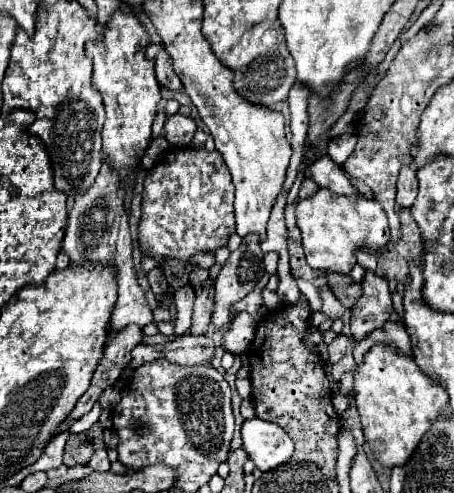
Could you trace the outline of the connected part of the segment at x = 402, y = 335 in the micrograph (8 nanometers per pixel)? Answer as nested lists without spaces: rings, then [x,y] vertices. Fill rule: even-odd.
[[[388,321],[384,327],[376,329],[364,341],[360,341],[360,343],[354,345],[354,359],[356,359],[356,363],[362,363],[364,361],[364,353],[368,353],[378,343],[394,345],[402,355],[412,357],[412,339],[406,333],[406,325],[404,323]]]

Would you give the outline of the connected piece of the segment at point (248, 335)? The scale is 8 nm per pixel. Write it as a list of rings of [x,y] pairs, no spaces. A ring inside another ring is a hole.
[[[238,313],[224,331],[222,347],[230,353],[246,353],[256,335],[256,321],[248,313]]]

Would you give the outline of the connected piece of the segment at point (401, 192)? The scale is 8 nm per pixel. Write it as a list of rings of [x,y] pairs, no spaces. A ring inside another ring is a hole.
[[[412,165],[402,167],[400,177],[398,177],[398,195],[396,195],[396,205],[398,205],[398,207],[412,207],[416,195],[418,195],[416,167],[412,167]]]

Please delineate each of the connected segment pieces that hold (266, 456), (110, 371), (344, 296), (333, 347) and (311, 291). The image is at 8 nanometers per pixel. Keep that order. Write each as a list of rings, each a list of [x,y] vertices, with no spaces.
[[[258,417],[244,421],[242,441],[248,457],[260,471],[270,471],[288,461],[294,453],[292,439],[282,427]]]
[[[128,325],[126,329],[122,329],[110,339],[110,343],[104,349],[104,357],[92,375],[88,391],[78,399],[72,411],[74,417],[88,413],[92,405],[98,401],[98,397],[102,395],[102,391],[116,383],[124,367],[130,363],[130,353],[140,343],[140,339],[142,339],[142,331],[136,325]]]
[[[326,273],[326,279],[328,279],[328,285],[330,285],[332,293],[336,295],[336,299],[338,299],[346,309],[350,309],[350,307],[358,301],[358,297],[362,295],[360,283],[354,283],[350,275]]]
[[[338,335],[330,345],[328,345],[328,353],[330,353],[330,359],[332,361],[336,361],[336,359],[340,359],[342,357],[342,353],[348,349],[348,345],[350,345],[350,337],[346,337],[346,335]]]
[[[296,279],[296,283],[298,283],[302,295],[308,299],[308,303],[312,303],[312,309],[314,311],[320,311],[320,295],[318,295],[318,291],[310,283],[306,283],[302,279]]]

